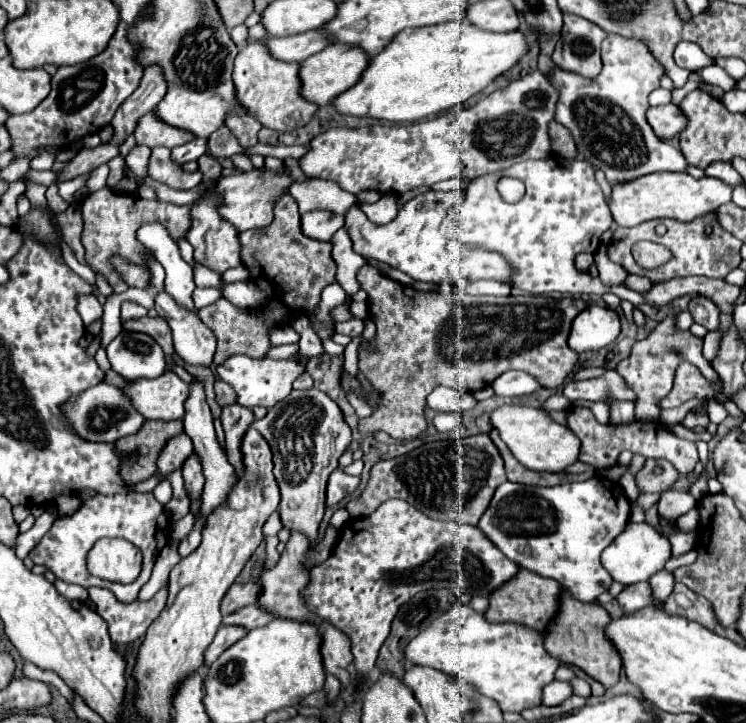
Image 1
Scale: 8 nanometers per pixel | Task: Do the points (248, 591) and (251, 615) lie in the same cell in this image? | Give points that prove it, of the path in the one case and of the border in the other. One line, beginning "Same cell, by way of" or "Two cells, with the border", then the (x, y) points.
Two cells, with the border (223, 615), (233, 614), (234, 612), (237, 612), (238, 610), (245, 608), (246, 606), (251, 606), (252, 604), (256, 603)

